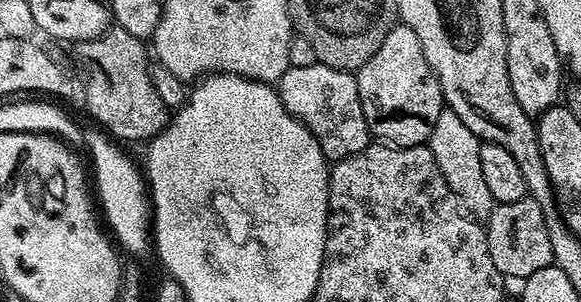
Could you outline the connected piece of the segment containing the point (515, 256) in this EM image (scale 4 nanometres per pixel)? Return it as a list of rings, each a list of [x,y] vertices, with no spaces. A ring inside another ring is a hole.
[[[523,197],[518,199],[518,203],[496,205],[486,218],[486,230],[490,256],[505,279],[523,279],[534,275],[534,271],[542,271],[542,267],[552,264],[546,219],[542,215],[542,207],[538,207],[533,197]]]

